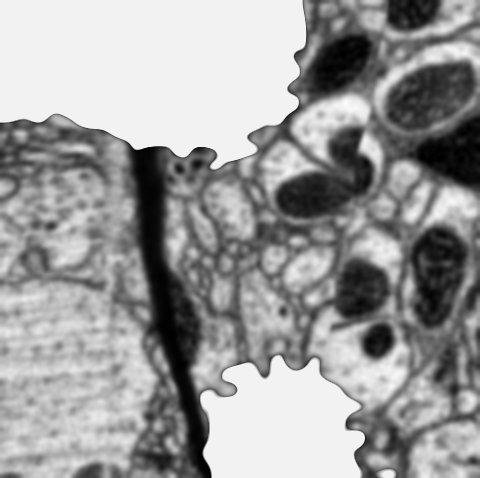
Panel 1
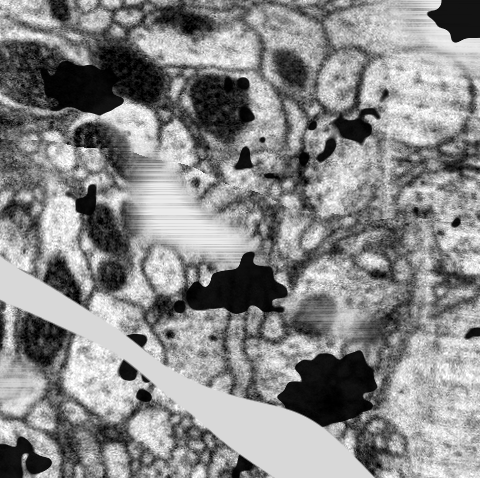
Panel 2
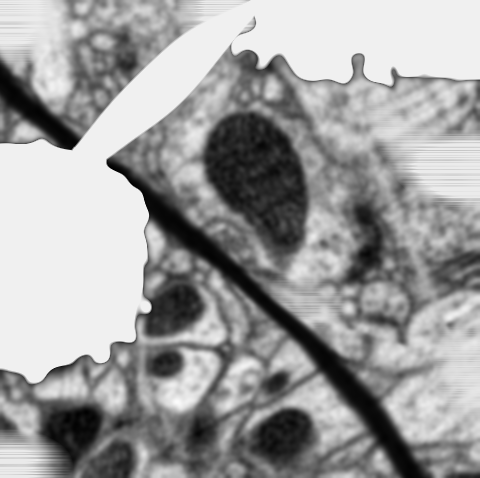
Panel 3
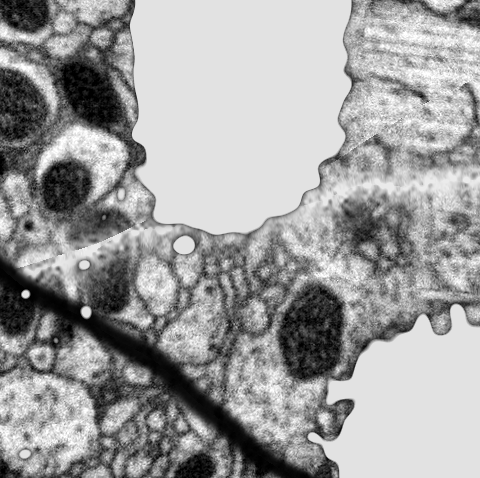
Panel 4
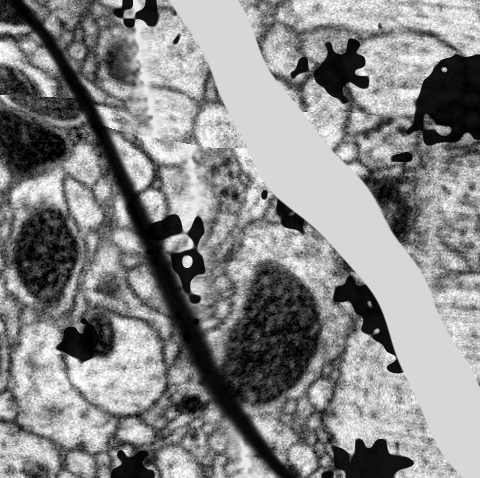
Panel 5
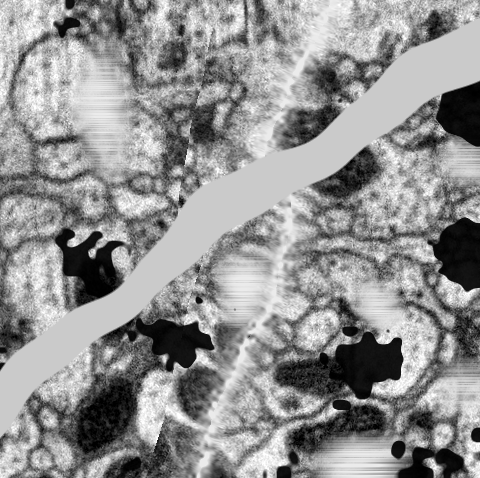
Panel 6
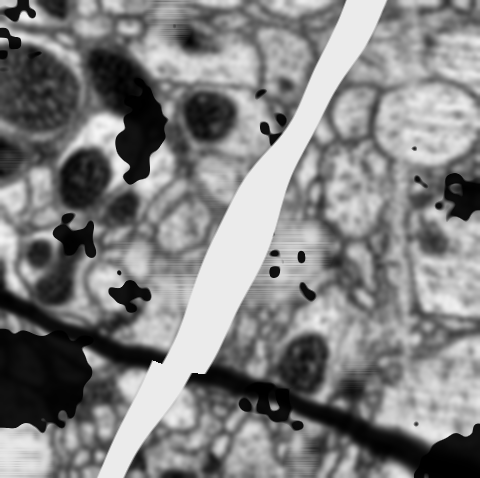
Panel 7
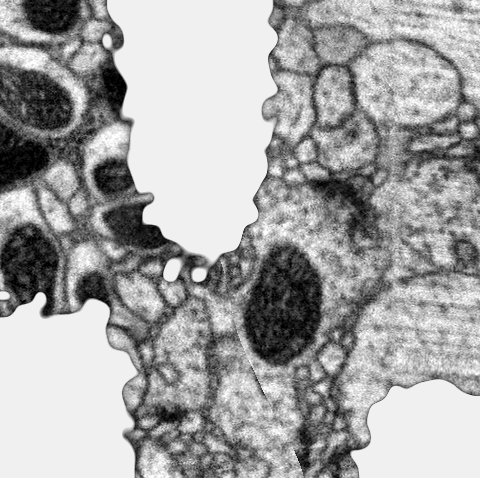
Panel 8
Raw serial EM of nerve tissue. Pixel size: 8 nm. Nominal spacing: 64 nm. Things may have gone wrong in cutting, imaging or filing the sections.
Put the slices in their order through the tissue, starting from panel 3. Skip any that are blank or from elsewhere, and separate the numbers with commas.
3, 5, 8, 1, 4, 6, 7, 2

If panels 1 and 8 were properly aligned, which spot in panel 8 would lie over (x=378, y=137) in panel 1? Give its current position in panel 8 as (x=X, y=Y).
(x=85, y=141)

